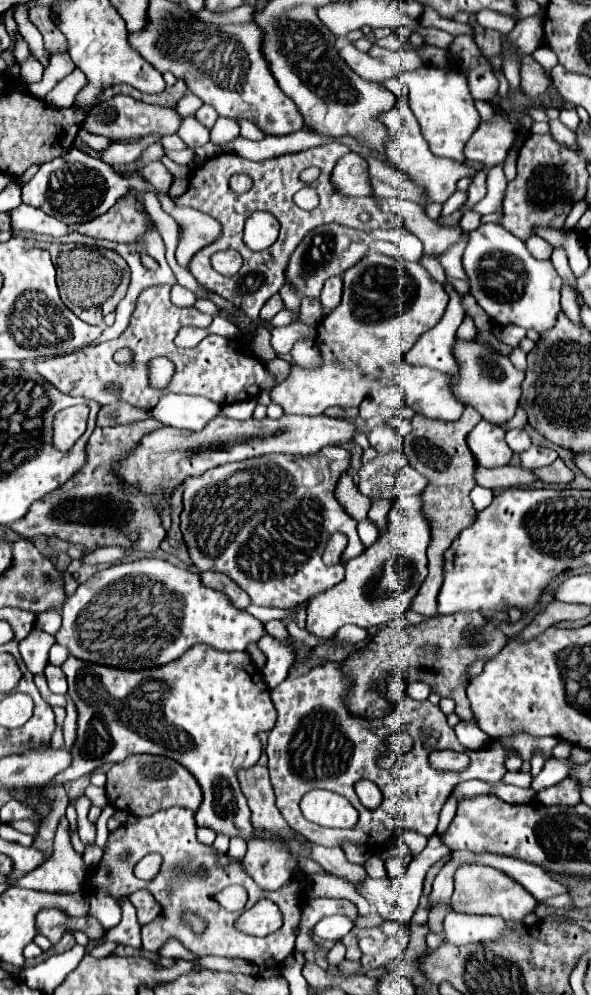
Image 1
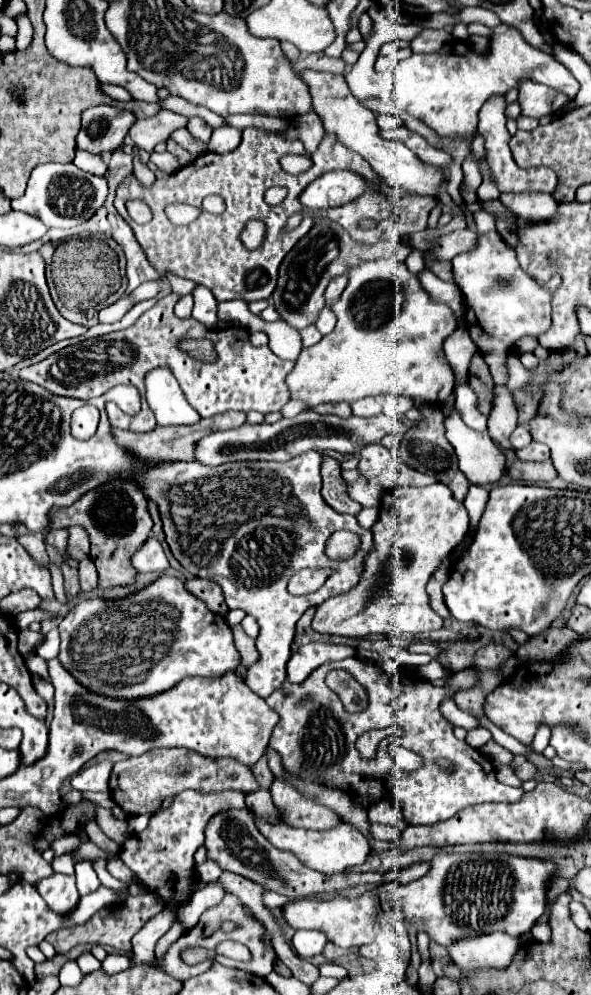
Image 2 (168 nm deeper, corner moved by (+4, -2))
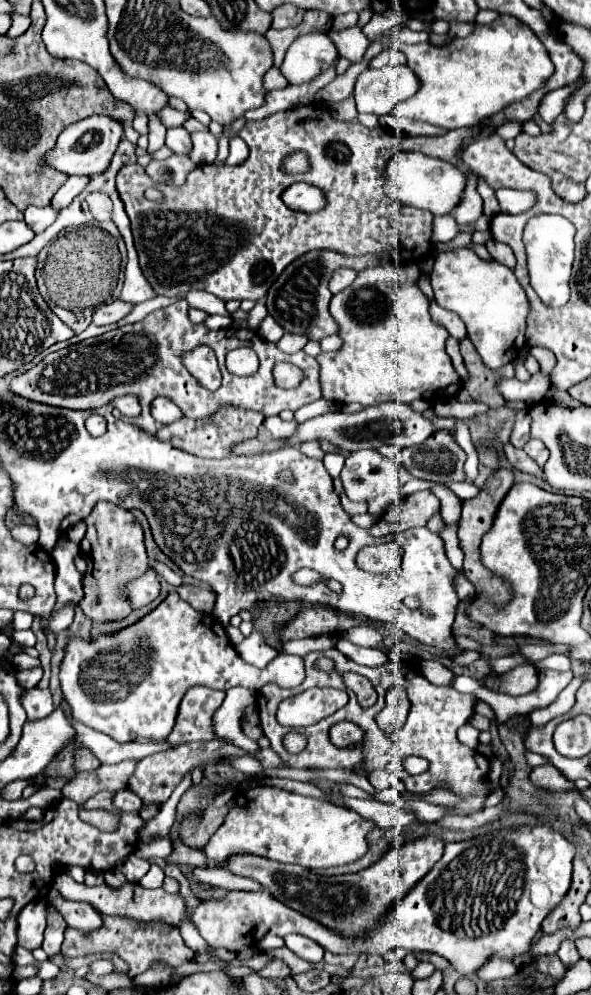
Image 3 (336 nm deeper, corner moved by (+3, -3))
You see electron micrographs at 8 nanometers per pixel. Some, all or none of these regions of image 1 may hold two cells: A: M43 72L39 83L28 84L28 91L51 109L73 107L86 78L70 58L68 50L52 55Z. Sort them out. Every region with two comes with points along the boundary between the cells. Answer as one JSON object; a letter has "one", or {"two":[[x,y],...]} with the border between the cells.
{"A":{"two":[[76,68],[45,95],[45,102]]}}

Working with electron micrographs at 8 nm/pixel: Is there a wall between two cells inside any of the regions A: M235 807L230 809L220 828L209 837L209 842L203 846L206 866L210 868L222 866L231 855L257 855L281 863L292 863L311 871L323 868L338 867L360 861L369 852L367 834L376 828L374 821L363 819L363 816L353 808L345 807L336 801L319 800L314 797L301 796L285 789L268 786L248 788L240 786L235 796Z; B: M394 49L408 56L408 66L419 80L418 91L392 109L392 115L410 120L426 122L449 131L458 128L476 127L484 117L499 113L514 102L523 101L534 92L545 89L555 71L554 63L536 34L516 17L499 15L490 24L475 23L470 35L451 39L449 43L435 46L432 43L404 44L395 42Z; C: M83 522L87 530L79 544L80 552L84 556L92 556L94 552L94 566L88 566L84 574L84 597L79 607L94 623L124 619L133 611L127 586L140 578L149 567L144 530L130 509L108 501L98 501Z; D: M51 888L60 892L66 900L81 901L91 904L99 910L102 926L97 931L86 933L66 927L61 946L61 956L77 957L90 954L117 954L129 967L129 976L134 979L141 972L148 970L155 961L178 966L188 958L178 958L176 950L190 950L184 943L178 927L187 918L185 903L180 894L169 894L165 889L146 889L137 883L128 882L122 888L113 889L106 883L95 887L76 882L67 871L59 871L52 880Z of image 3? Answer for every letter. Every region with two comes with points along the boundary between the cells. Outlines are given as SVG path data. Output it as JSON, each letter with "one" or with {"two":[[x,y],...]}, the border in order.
{"A":"one","B":"one","C":"one","D":{"two":[[101,913],[123,915],[134,921],[168,923],[176,927]]}}

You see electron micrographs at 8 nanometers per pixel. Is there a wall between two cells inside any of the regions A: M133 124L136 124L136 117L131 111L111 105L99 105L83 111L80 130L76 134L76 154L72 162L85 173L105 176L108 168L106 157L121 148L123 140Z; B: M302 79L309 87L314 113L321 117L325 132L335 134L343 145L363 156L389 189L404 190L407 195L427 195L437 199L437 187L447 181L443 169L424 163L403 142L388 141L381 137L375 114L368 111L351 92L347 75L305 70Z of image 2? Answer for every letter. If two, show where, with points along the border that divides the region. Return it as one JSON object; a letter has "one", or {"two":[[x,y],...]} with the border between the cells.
{"A":{"two":[[76,150],[81,149],[105,157]]},"B":"one"}

